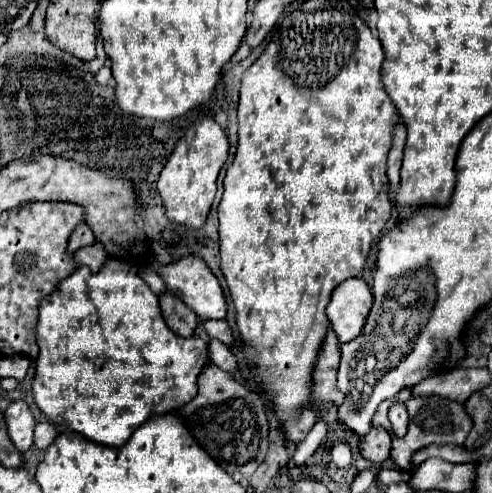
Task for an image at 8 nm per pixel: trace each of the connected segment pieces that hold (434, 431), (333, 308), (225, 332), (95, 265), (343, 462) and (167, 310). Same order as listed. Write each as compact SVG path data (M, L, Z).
M403 388L395 398L391 400L383 400L383 404L379 404L375 416L373 416L373 424L391 428L391 422L387 418L387 410L395 400L403 400L407 404L409 410L409 430L403 438L397 438L395 432L391 430L391 438L393 438L393 448L391 448L391 460L395 462L397 468L401 468L403 472L409 472L413 468L413 454L419 448L425 448L429 444L455 444L455 446L463 446L469 430L473 428L473 420L467 414L467 410L463 408L461 402L453 402L441 396L415 396L411 388Z
M363 278L345 280L335 288L327 304L327 316L341 342L351 342L363 332L371 306L373 294Z
M203 320L203 326L211 338L221 340L223 344L233 342L233 332L225 320Z
M99 242L93 244L93 246L87 246L87 248L79 248L75 256L81 264L89 266L91 272L95 272L95 274L109 262L109 254L105 252L103 244L99 244Z
M338 440L331 449L331 459L337 468L349 466L351 464L351 449L349 444L345 441Z
M171 292L161 294L159 304L161 304L161 312L163 312L163 318L165 318L167 326L175 334L185 336L185 338L193 336L193 330L197 328L197 314L187 304L183 304Z

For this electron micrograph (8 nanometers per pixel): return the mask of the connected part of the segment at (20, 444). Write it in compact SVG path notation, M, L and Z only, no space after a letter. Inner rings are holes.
M15 400L7 410L5 410L5 420L9 426L9 436L13 444L25 452L33 444L33 428L35 428L35 418L27 406L25 400Z

